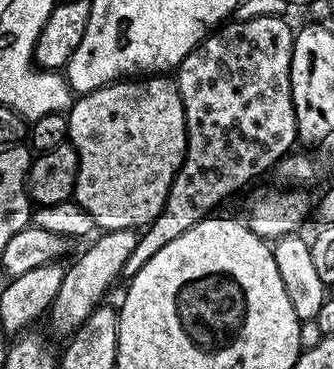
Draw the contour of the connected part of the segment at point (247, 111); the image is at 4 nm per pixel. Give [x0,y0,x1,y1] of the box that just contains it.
[122,16,296,280]

